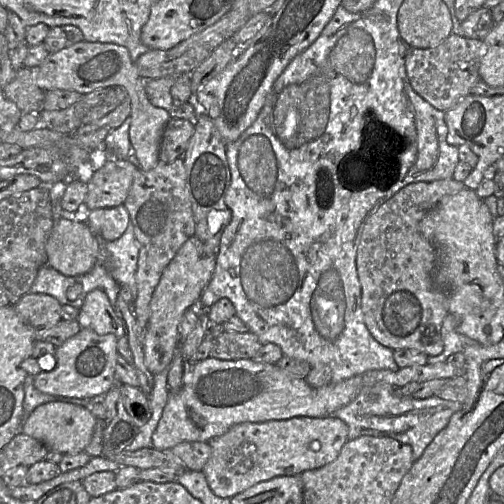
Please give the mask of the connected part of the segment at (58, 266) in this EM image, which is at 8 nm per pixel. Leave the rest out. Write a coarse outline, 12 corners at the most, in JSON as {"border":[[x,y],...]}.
{"border":[[55,220],[47,263],[65,276],[99,262],[100,241],[86,222]]}

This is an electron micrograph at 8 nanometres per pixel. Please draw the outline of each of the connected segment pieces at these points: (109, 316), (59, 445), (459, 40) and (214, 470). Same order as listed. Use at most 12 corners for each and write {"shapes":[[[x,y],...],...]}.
{"shapes":[[[101,289],[90,291],[77,322],[98,335],[123,336]],[[51,401],[23,420],[20,433],[49,451],[76,454],[97,419],[81,405]],[[483,41],[410,47],[414,91],[447,111],[481,80]],[[341,419],[244,422],[208,441],[202,472],[232,498],[334,461]]]}

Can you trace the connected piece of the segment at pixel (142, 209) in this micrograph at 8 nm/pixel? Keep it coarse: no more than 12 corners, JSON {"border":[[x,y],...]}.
{"border":[[183,158],[138,168],[123,205],[138,243],[134,314],[195,233]]}

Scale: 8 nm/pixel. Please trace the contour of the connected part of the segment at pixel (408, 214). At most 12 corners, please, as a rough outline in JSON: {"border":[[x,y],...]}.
{"border":[[453,178],[410,183],[366,221],[364,322],[392,350],[437,356],[446,295],[419,223]]}

